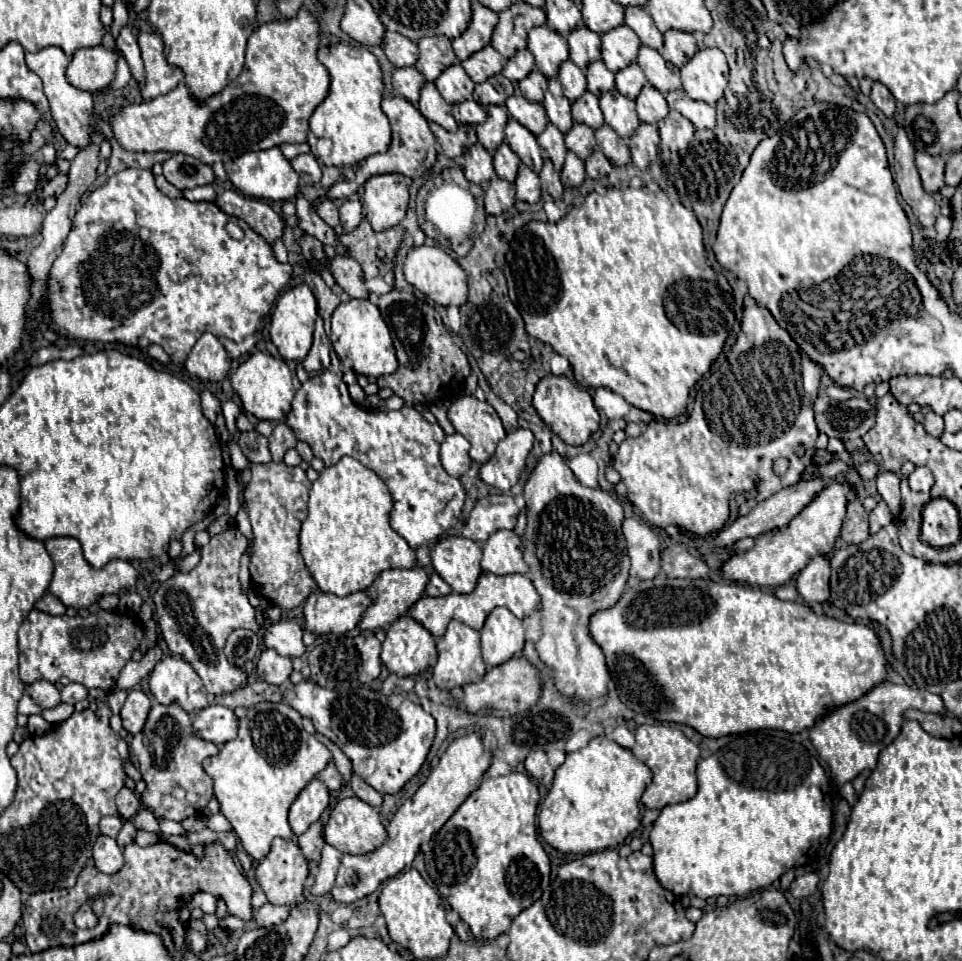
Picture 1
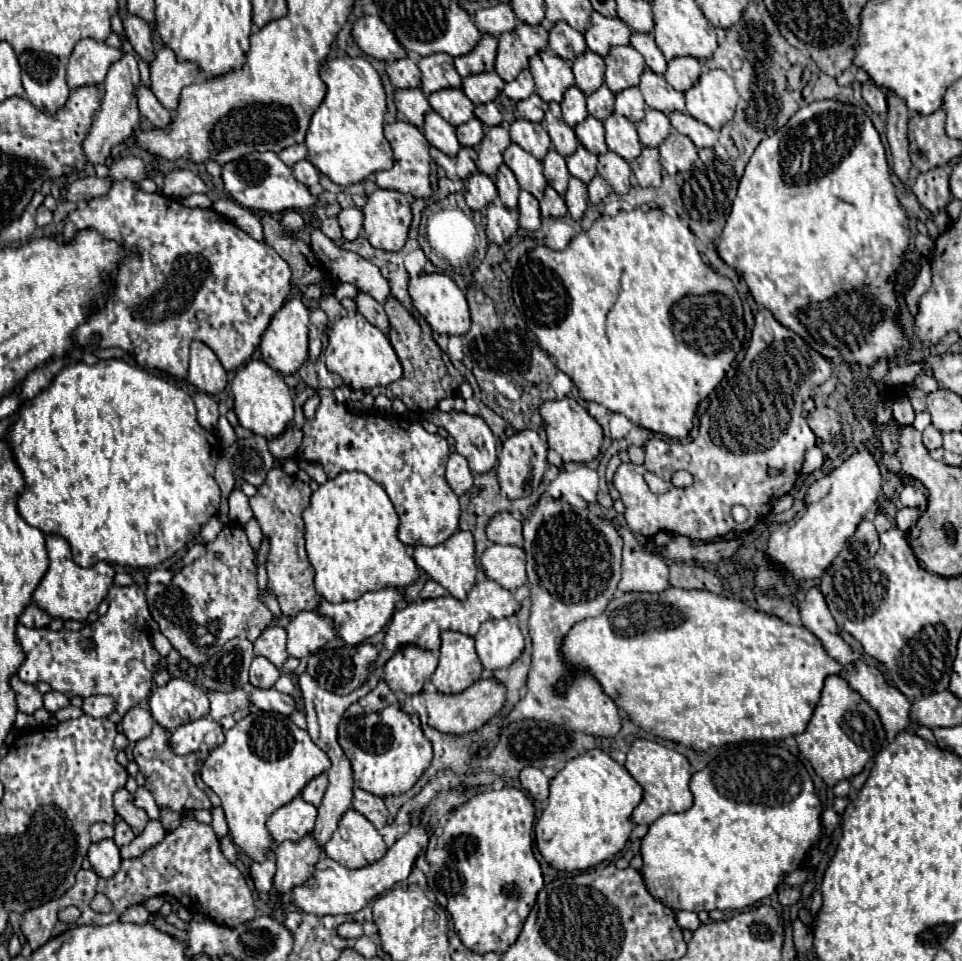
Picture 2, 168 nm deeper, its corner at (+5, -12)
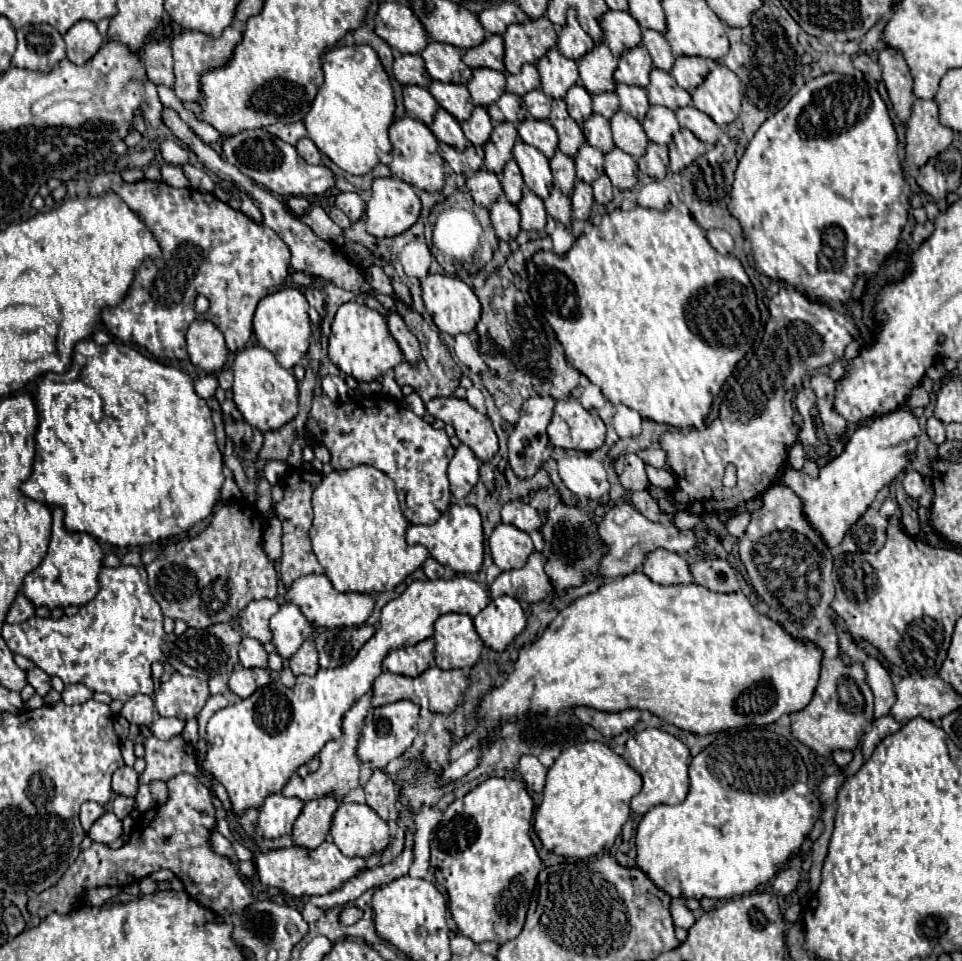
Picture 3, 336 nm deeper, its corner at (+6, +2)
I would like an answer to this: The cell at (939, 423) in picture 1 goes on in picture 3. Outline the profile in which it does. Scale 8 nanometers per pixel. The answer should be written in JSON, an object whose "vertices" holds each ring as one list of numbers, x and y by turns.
{"vertices":[[928,418,928,424,926,424,926,432,928,432,928,436,930,436,930,440,934,442,934,444,942,444,944,440,946,440,946,436,944,436,944,424,938,420,938,418]]}

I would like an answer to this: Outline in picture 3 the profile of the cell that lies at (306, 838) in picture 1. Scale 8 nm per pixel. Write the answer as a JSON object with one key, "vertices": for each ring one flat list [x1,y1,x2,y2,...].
{"vertices":[[306,640,300,646,300,650,288,660,288,664,296,676,300,676,300,674,314,676,318,672,318,652,316,652,312,640]]}

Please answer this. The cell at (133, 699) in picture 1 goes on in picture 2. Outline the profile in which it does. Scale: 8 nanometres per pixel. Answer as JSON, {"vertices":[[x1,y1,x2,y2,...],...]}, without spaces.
{"vertices":[[135,706,123,716,121,726,123,726,123,734,129,738,129,742,137,742,151,734,151,726,153,726,151,712,143,710,141,706]]}

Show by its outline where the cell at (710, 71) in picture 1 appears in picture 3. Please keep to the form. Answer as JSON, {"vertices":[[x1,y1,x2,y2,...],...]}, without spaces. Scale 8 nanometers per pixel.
{"vertices":[[714,64,704,82,690,92,692,106,706,112,718,126,736,120,742,104,742,82,726,66]]}

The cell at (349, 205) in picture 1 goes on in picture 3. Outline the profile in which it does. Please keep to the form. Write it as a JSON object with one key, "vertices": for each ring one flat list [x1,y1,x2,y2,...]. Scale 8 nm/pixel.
{"vertices":[[342,192,342,194,338,194,338,196,336,196,336,206,338,206,352,222,358,222,358,220,362,218,362,214,364,214,364,208,366,208,364,200,362,200,358,194,354,194,354,192]]}

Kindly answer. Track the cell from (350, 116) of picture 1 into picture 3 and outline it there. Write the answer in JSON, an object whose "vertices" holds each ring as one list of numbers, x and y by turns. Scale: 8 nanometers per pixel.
{"vertices":[[338,46,324,54,324,84,304,118,308,138,348,174,368,174,382,154,392,150,388,126,394,114,394,94,378,54,370,46]]}

